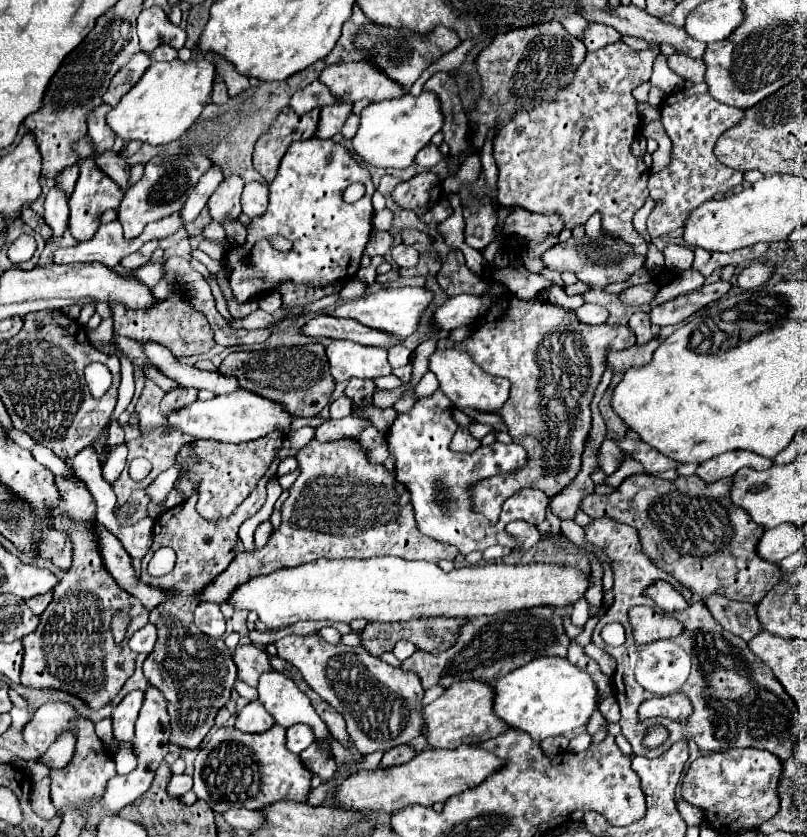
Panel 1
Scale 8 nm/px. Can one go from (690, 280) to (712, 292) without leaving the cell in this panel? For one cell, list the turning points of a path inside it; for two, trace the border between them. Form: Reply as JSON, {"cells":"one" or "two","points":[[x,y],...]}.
{"cells":"two","points":[[649,308],[663,304],[675,297],[691,294],[705,286]]}

